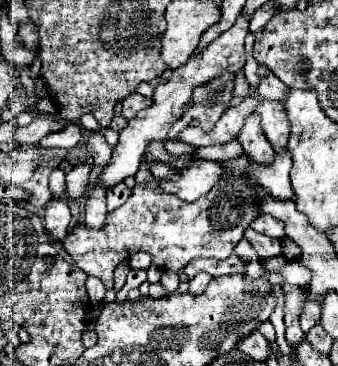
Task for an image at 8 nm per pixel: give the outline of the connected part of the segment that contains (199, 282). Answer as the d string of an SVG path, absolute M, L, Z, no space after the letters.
M199 272L195 278L191 278L189 280L189 292L191 294L201 294L201 292L205 292L205 288L209 286L209 282L211 282L211 274L205 274L205 272Z

